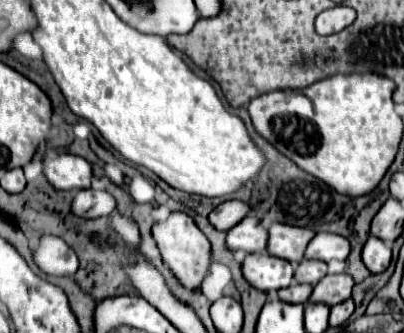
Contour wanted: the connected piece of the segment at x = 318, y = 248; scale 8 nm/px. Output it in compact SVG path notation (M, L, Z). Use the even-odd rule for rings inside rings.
M317 233L307 249L305 249L305 259L319 259L329 263L331 259L345 261L349 255L349 241L341 235L331 235L331 233Z

